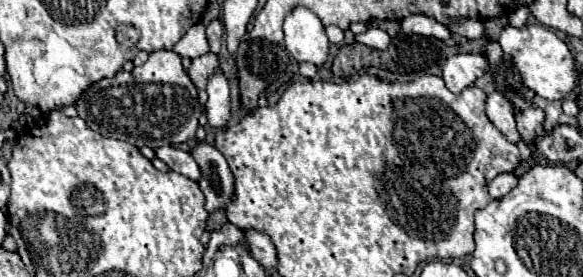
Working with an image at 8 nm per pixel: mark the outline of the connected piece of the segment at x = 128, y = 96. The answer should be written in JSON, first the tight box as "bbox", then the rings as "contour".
{"bbox":[75,51,199,147],"contour":[[[155,51],[149,55],[147,63],[125,73],[119,83],[111,87],[111,79],[97,81],[75,101],[77,115],[87,121],[91,129],[103,133],[103,137],[115,137],[127,141],[135,147],[175,145],[183,141],[193,141],[197,131],[199,101],[197,89],[187,77],[181,57],[173,51]]]}

